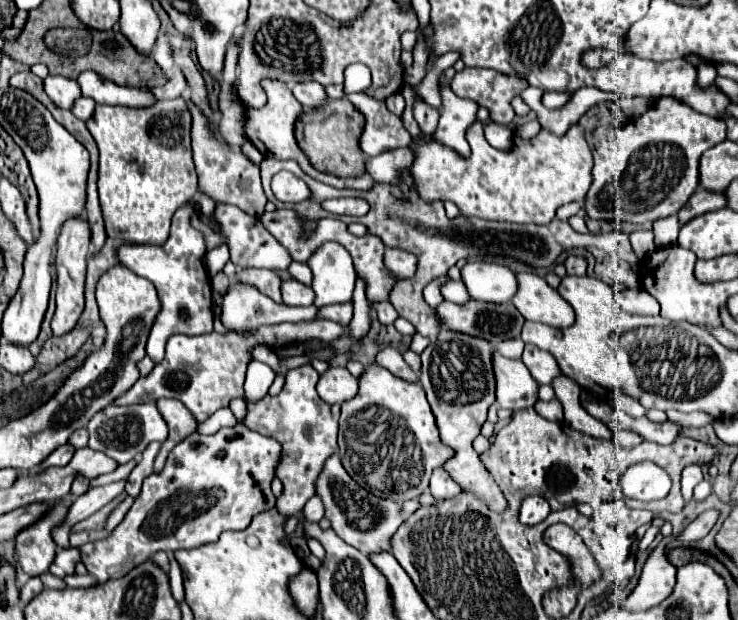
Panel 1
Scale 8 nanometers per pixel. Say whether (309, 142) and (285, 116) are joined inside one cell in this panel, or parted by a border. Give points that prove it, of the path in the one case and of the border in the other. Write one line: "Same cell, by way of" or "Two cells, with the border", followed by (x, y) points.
Two cells, with the border (305, 109), (295, 121), (294, 138), (301, 151), (308, 157), (309, 163), (317, 171), (330, 173), (337, 177), (358, 177), (366, 172)

